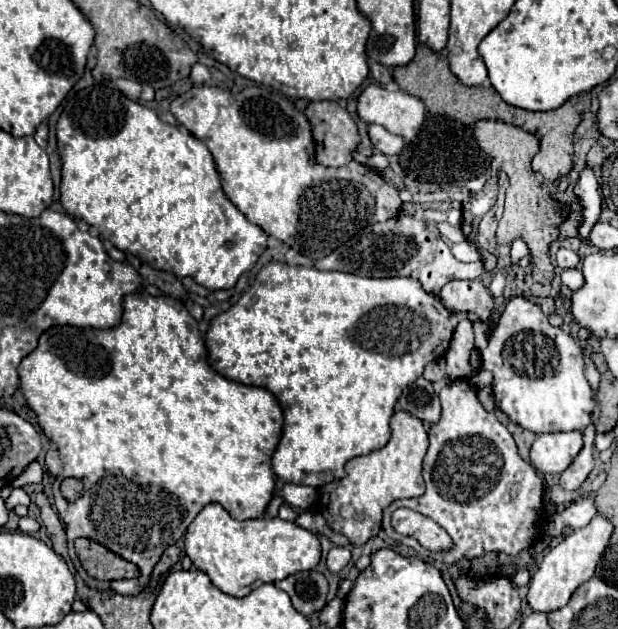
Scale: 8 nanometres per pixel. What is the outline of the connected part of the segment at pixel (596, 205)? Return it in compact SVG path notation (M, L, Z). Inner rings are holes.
M585 167L581 171L573 193L581 205L581 223L577 227L577 237L581 241L585 241L591 233L591 227L597 223L599 213L601 213L601 195L599 195L599 185L597 185L593 169Z

